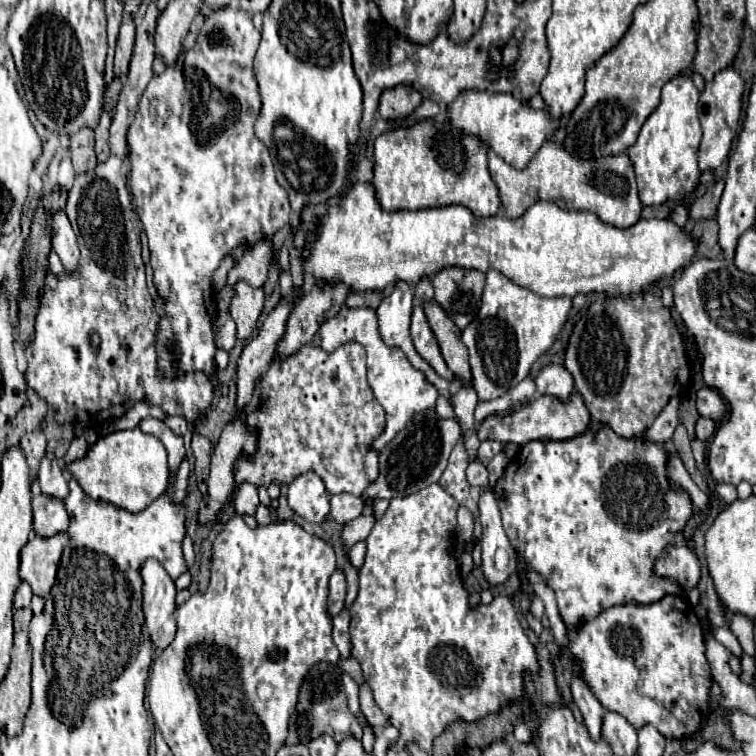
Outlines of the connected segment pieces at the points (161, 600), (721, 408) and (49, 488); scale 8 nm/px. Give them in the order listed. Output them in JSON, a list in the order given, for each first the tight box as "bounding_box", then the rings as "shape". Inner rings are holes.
[{"bounding_box":[142,559,176,649],"shape":[[[154,559],[144,563],[142,577],[144,577],[142,595],[146,627],[150,631],[152,643],[158,649],[166,649],[176,633],[176,621],[172,619],[172,613],[176,609],[174,581]]]},{"bounding_box":[696,387,726,421],"shape":[[[702,387],[696,391],[696,409],[702,417],[710,417],[714,421],[722,421],[726,415],[726,405],[720,393],[710,387]]]},{"bounding_box":[38,457,68,499],"shape":[[[44,457],[38,469],[38,483],[42,487],[42,493],[56,497],[56,499],[66,499],[68,495],[68,481],[64,477],[62,467],[54,461]]]}]

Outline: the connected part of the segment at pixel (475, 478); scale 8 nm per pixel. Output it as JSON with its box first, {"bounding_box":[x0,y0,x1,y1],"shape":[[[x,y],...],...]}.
{"bounding_box":[466,461,488,487],"shape":[[[470,461],[468,463],[468,469],[466,469],[466,479],[470,485],[478,485],[478,487],[484,487],[488,485],[488,469],[478,461]]]}

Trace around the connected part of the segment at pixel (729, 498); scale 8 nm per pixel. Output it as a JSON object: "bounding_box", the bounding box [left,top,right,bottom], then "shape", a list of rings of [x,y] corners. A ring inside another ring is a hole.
{"bounding_box":[716,485,736,503],"shape":[[[718,485],[716,487],[716,494],[724,501],[724,503],[732,503],[736,499],[736,487],[734,485]]]}

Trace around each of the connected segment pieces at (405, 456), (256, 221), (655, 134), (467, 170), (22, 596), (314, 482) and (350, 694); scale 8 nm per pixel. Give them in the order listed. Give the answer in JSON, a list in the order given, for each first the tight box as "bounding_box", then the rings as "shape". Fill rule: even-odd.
[{"bounding_box":[362,411,460,503],"shape":[[[436,411],[418,413],[410,427],[402,429],[382,451],[380,451],[380,475],[362,493],[366,503],[376,499],[394,499],[412,495],[440,479],[448,465],[450,451],[460,437],[460,425],[454,419],[440,419]]]},{"bounding_box":[126,7,290,377],"shape":[[[224,7],[208,13],[196,45],[178,57],[174,69],[168,67],[158,77],[152,77],[126,133],[132,165],[128,185],[148,235],[154,283],[158,293],[166,299],[168,311],[168,315],[160,321],[156,339],[160,373],[166,377],[176,377],[178,371],[212,373],[216,367],[212,325],[216,307],[212,273],[234,247],[252,247],[260,239],[272,237],[280,227],[290,223],[290,203],[286,201],[286,191],[276,181],[270,151],[254,135],[254,123],[262,105],[252,71],[258,43],[260,31],[252,25],[248,11]],[[172,339],[178,341],[176,347],[170,347]]]},{"bounding_box":[628,75,702,205],"shape":[[[678,75],[670,79],[662,87],[660,105],[646,119],[636,143],[628,149],[636,171],[640,201],[644,205],[662,205],[668,199],[680,201],[684,195],[696,189],[700,173],[694,161],[694,149],[698,149],[698,141],[702,137],[696,105],[698,89],[694,87],[690,75]]]},{"bounding_box":[372,111,500,217],"shape":[[[444,111],[416,125],[398,127],[376,137],[372,185],[380,207],[386,211],[444,205],[464,205],[476,217],[490,217],[500,211],[498,187],[488,173],[484,143],[452,127]]]},{"bounding_box":[14,583,32,609],"shape":[[[22,583],[14,595],[14,607],[20,609],[20,607],[30,607],[30,599],[32,599],[32,589],[30,585]]]},{"bounding_box":[288,471,330,523],"shape":[[[314,471],[296,477],[288,485],[288,505],[312,523],[322,523],[330,515],[330,495]]]},{"bounding_box":[342,676,367,727],"shape":[[[350,676],[342,678],[342,685],[347,695],[348,707],[363,727],[367,720],[359,707],[359,686]]]}]

